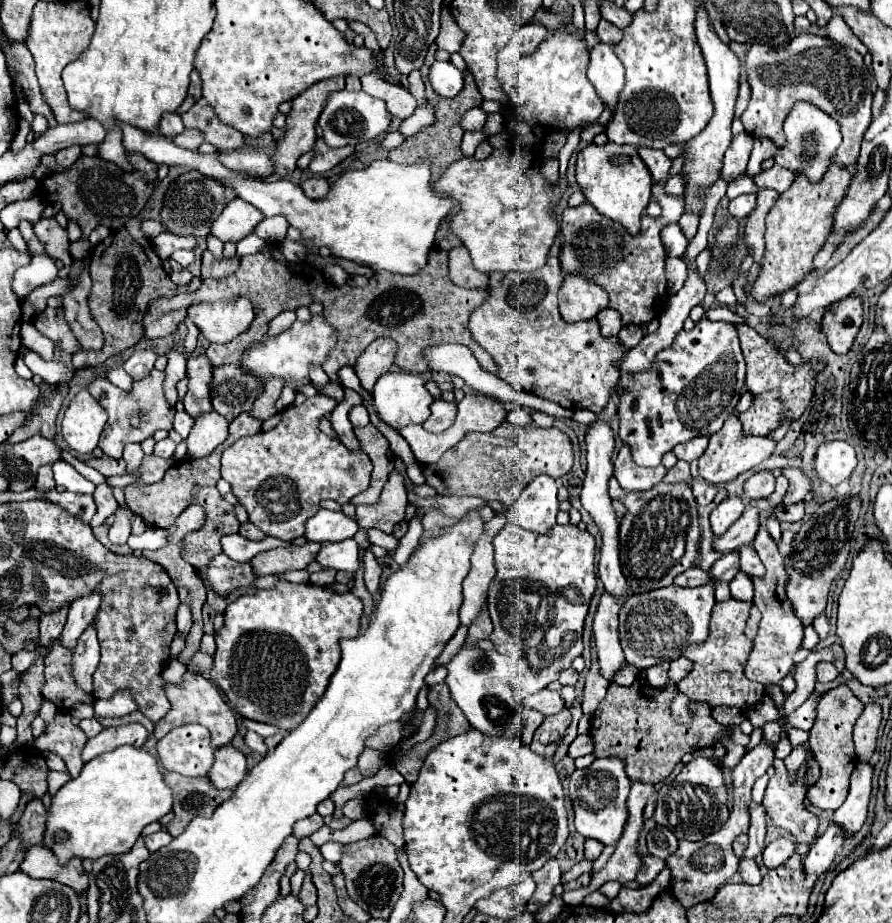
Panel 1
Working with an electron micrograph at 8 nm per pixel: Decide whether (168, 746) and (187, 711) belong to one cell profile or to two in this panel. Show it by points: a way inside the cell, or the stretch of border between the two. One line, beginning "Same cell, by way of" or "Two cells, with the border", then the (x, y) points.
Two cells, with the border (158, 739), (163, 738), (170, 730), (176, 729), (178, 726), (196, 723), (205, 726), (210, 731), (211, 743), (215, 749)

